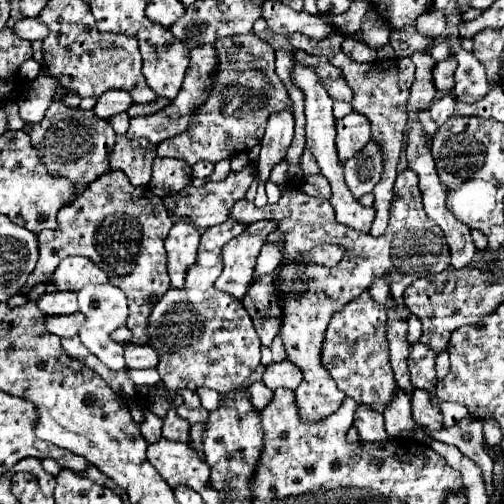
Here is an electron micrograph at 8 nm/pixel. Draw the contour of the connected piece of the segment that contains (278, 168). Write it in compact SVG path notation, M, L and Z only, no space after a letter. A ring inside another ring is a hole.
M287 159L279 161L279 165L273 165L273 171L269 175L269 181L277 183L279 187L285 185L285 181L287 181L287 169L289 169L289 161Z

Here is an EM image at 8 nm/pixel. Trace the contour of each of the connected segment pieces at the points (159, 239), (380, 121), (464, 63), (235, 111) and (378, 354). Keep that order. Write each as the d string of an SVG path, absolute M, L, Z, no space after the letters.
M119 169L103 173L89 185L71 205L63 207L57 215L57 229L47 229L39 237L39 261L33 273L29 275L27 285L21 287L21 293L27 293L29 287L51 279L53 269L61 259L69 255L85 255L109 277L109 283L119 287L129 301L129 319L127 327L133 337L131 343L145 345L147 335L147 317L153 305L169 289L167 257L163 241L173 227L173 221L165 209L161 197L157 197L147 187L135 187L129 183L127 175Z
M293 33L293 35L289 35L289 41L295 49L303 49L303 51L313 53L313 55L325 55L335 67L339 67L343 71L343 77L347 79L349 87L355 93L353 111L365 115L371 123L371 139L381 147L383 167L385 167L379 183L373 189L373 195L375 195L373 207L375 207L377 215L375 215L375 221L373 221L373 227L371 227L371 235L381 237L385 227L387 227L387 221L389 221L389 205L391 205L391 199L393 199L393 183L395 183L395 177L397 177L397 161L399 161L399 155L401 155L401 149L403 149L403 133L405 133L405 127L407 127L405 105L407 105L409 89L411 89L413 77L415 77L413 63L409 61L409 57L395 57L395 59L389 59L385 63L367 63L367 65L355 63L349 57L345 57L345 53L341 53L339 37L329 37L325 41L313 41L313 39L309 39L301 33Z
M447 35L441 41L447 43L453 49L453 53L457 57L457 63L459 63L457 71L455 71L453 93L457 95L457 99L461 99L465 103L479 101L489 91L489 81L485 77L483 65L473 57L473 53L465 51L461 47L459 35Z
M255 33L219 37L215 41L217 69L211 77L211 89L199 107L191 113L189 127L157 145L159 157L183 159L189 165L197 161L217 163L221 159L231 159L239 153L247 153L251 147L261 143L265 121L273 109L281 109L281 101L291 107L291 99L275 73L275 51L269 43L261 41Z
M361 293L353 305L345 305L341 313L335 313L325 333L321 359L333 375L337 387L347 397L353 397L357 403L365 403L383 413L385 403L397 389L385 345L385 307L373 303L369 293Z

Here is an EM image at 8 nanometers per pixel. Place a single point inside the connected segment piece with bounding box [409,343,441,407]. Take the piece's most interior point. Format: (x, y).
(422, 360)

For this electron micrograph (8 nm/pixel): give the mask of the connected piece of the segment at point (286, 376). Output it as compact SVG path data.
M281 361L281 363L269 363L265 373L263 373L263 383L269 389L297 389L299 383L303 381L301 369L297 369L291 361Z

